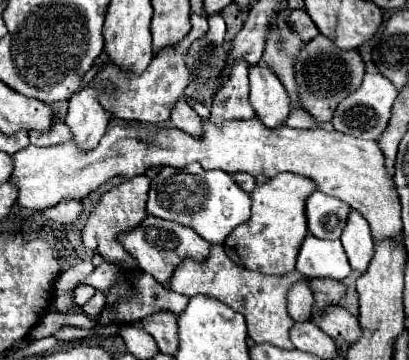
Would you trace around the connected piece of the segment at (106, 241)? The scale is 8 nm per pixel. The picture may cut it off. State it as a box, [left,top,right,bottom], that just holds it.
[82,175,150,269]

